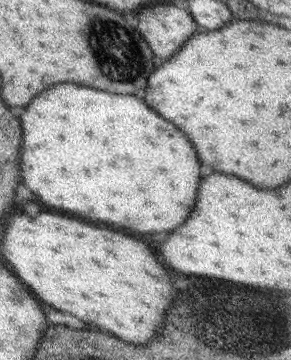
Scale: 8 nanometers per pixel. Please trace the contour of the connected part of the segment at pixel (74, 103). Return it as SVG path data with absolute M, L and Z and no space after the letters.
M58 83L32 103L20 115L22 149L20 175L22 183L42 199L44 205L96 225L126 227L138 233L172 231L194 207L200 163L190 139L170 121L154 113L142 99L132 95L114 95L80 87L76 83Z

